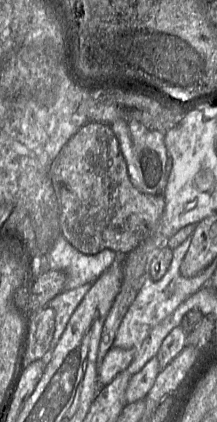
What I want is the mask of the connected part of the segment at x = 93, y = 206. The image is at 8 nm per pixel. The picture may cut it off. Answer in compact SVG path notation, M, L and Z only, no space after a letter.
M105 123L84 124L53 160L49 176L60 206L60 234L84 254L93 255L104 249L111 249L118 255L130 253L154 231L164 212L163 196L141 192L131 182L118 139Z

